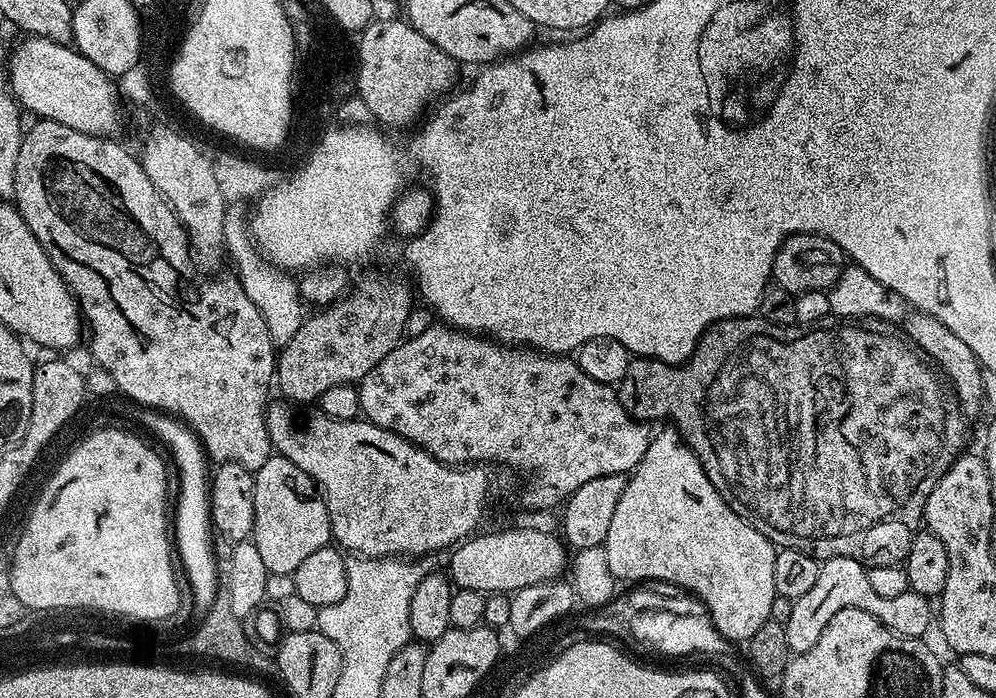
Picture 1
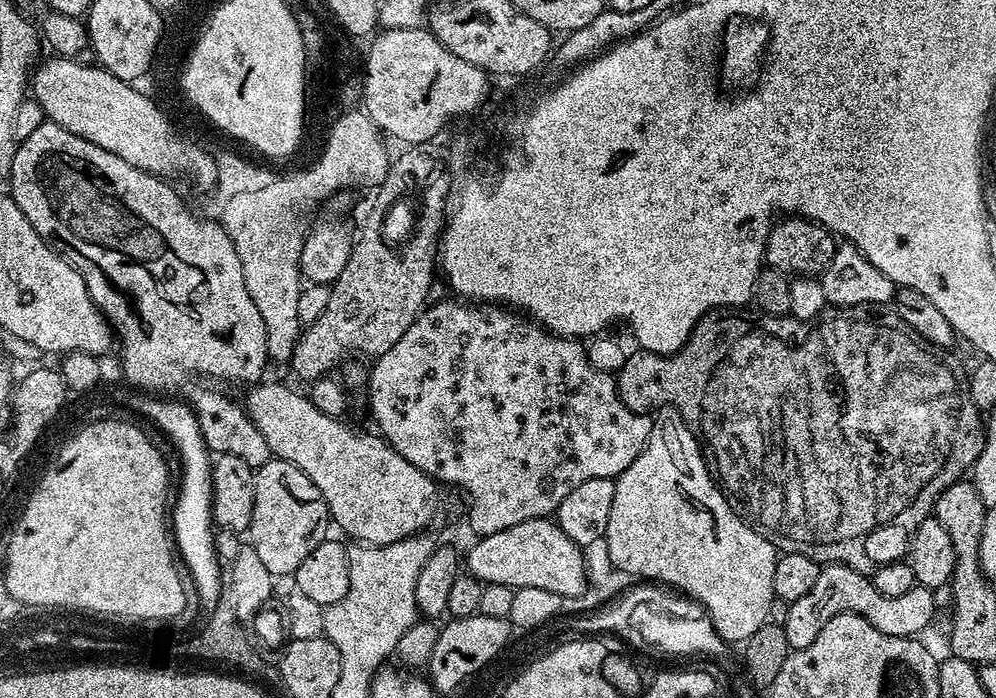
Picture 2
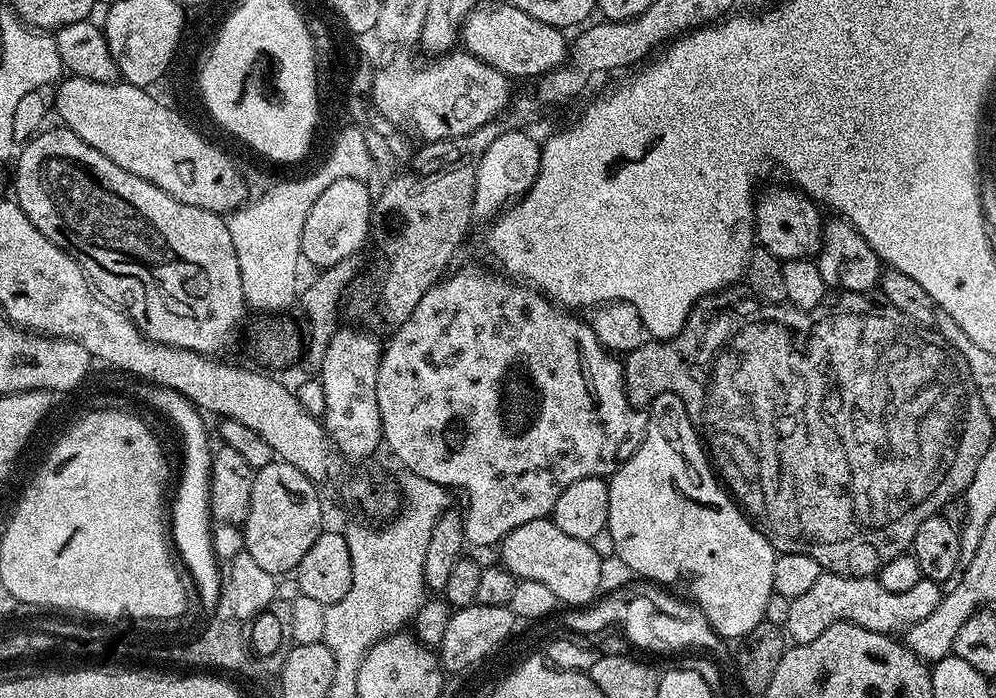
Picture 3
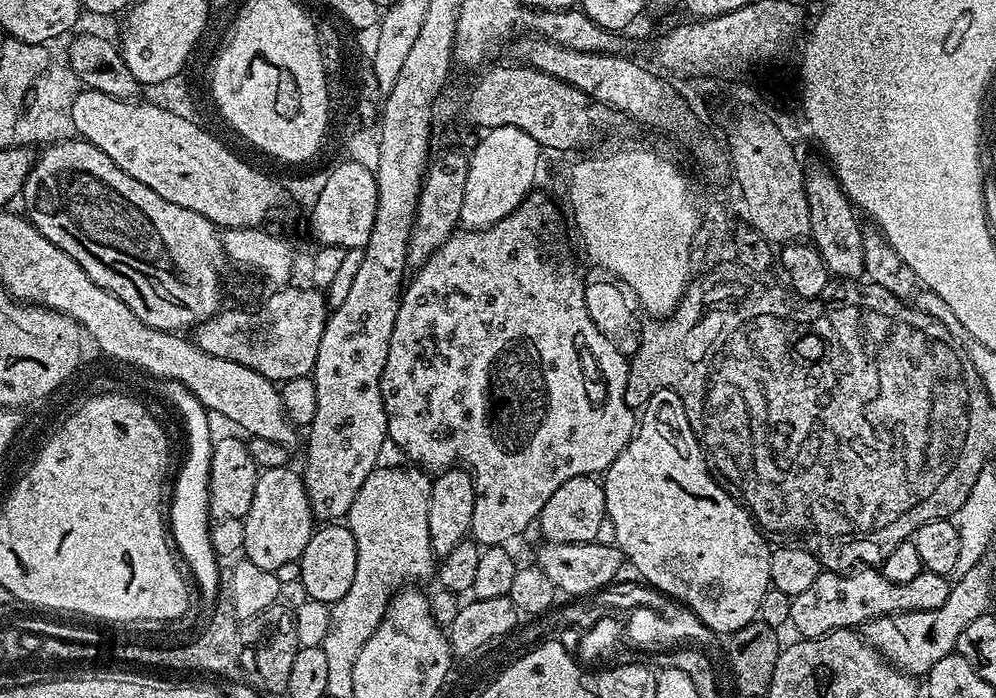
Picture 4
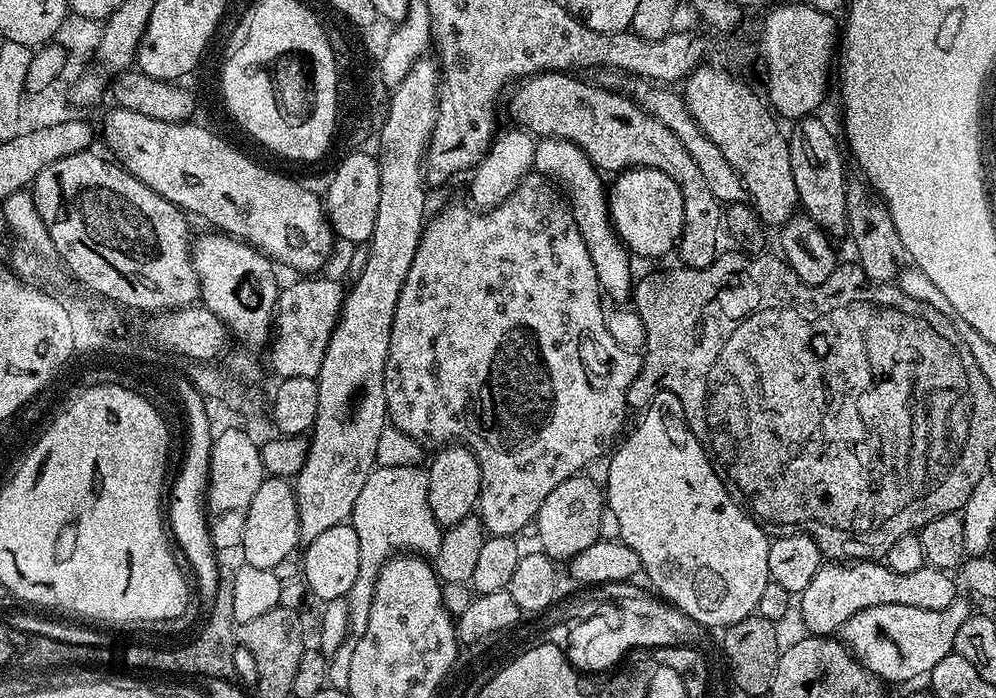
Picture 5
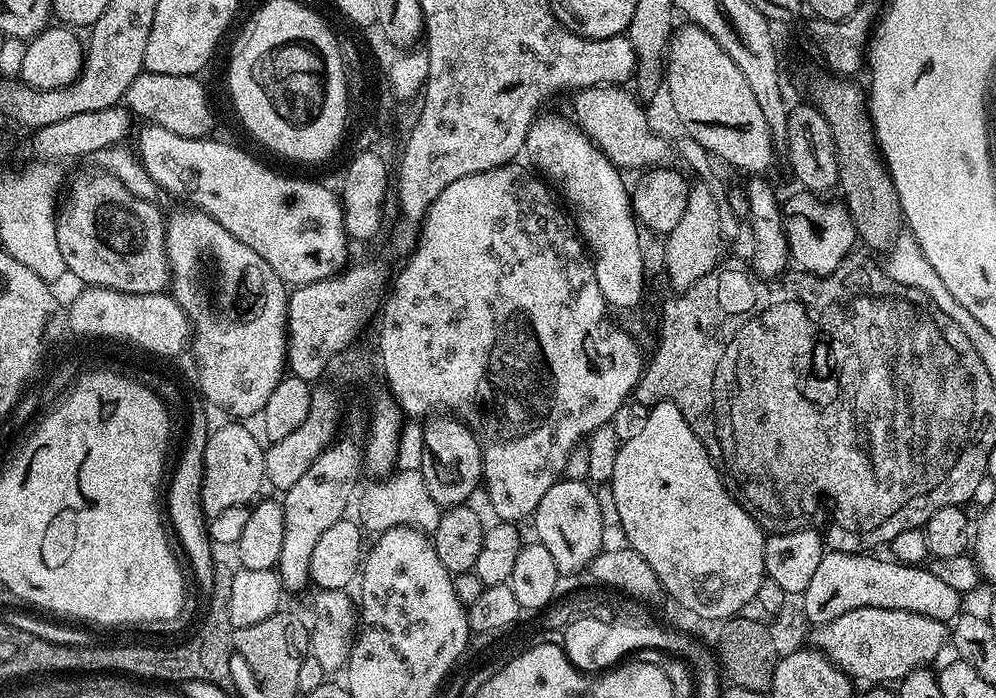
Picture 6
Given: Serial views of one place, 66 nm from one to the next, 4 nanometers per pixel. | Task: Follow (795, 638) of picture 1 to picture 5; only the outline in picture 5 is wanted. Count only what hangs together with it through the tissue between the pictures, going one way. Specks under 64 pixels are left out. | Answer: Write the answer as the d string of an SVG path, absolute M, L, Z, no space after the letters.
M824 562L821 563L818 574L810 578L810 586L799 593L800 616L809 633L813 636L827 636L835 633L846 622L846 618L854 618L858 610L866 610L870 606L889 604L890 606L918 606L922 610L946 610L958 599L956 584L949 573L943 568L925 567L914 570L910 574L894 574L883 562Z

